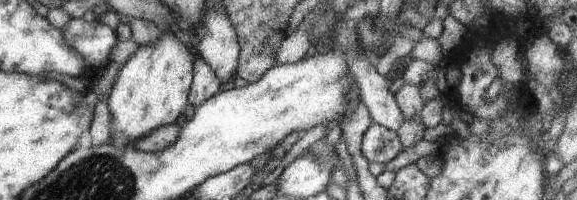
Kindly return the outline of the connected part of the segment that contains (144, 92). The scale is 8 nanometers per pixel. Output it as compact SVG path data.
M176 29L172 33L161 32L157 41L147 47L139 47L137 53L133 53L133 57L120 67L107 103L109 117L113 121L113 137L109 145L133 147L137 139L155 129L177 123L185 112L193 83L196 53L192 44Z

